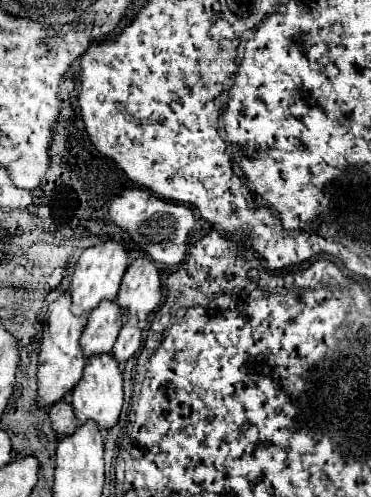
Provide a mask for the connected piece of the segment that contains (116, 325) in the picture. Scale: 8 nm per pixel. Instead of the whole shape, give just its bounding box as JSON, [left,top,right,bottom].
[81,301,125,357]

